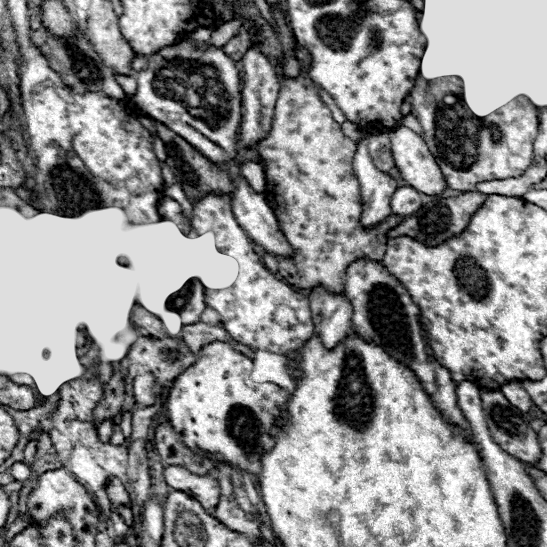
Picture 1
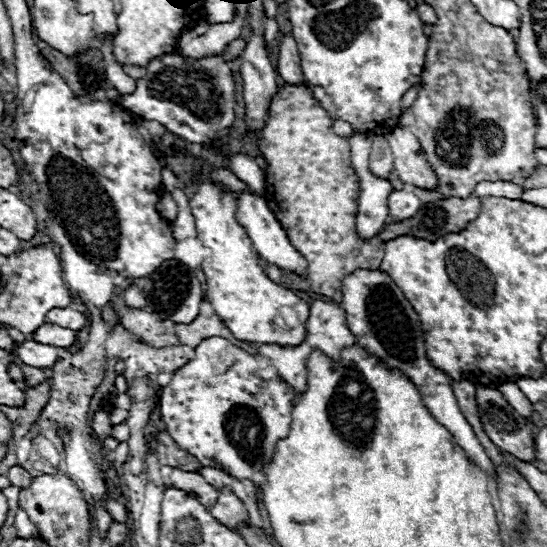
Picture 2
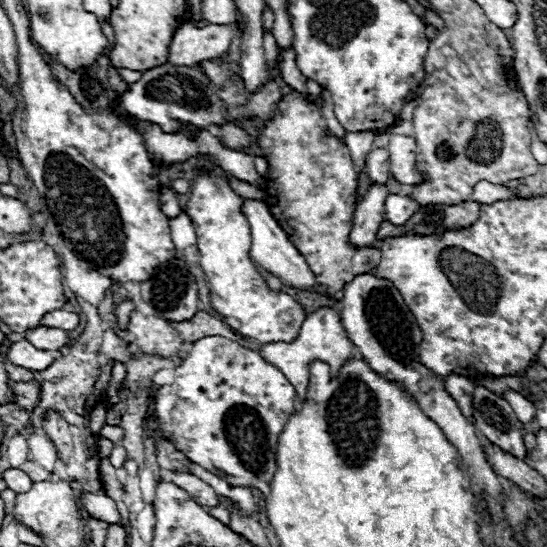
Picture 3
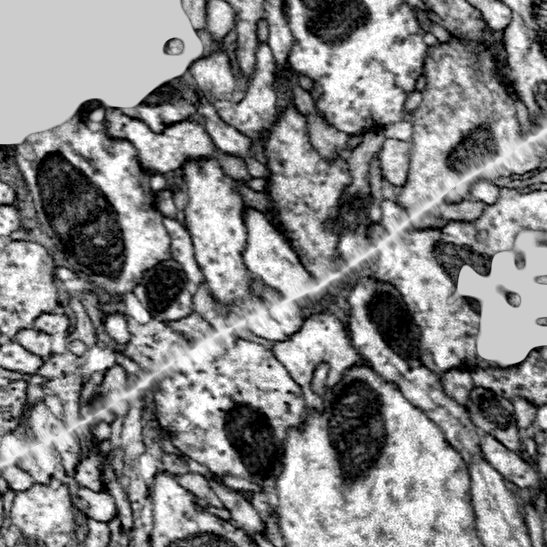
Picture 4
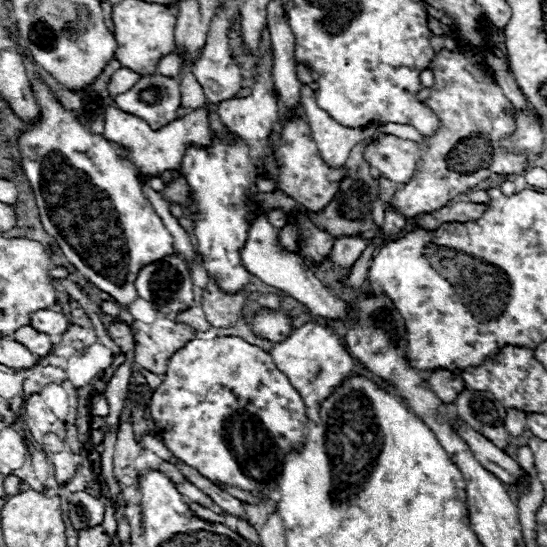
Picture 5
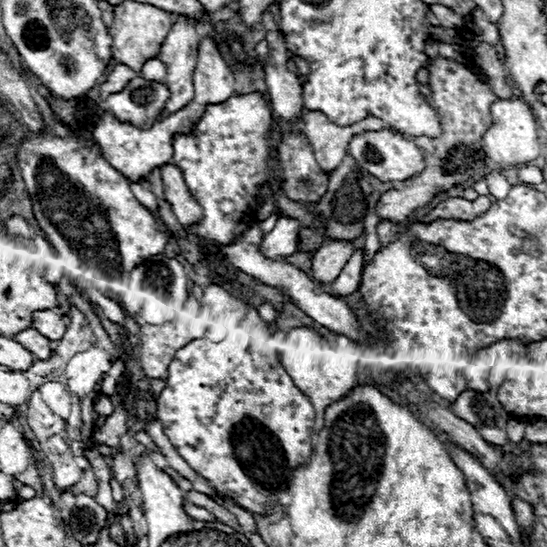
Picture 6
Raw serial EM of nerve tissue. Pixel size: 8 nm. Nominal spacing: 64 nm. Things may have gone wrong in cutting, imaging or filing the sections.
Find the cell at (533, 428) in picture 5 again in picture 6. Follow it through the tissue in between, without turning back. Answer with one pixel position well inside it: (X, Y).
(539, 431)

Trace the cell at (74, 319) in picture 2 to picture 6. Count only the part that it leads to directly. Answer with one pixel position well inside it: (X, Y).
(51, 326)

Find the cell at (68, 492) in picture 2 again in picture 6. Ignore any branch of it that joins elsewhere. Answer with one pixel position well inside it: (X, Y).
(29, 527)

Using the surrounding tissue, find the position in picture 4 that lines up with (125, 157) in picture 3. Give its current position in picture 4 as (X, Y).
(121, 159)

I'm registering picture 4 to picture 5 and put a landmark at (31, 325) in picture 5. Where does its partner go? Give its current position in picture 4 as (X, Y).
(27, 327)

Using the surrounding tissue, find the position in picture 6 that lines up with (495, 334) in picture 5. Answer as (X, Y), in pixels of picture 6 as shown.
(490, 333)

